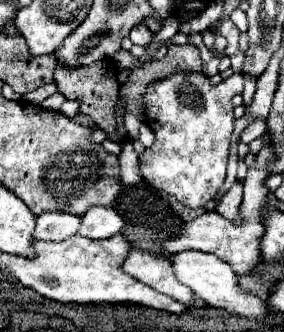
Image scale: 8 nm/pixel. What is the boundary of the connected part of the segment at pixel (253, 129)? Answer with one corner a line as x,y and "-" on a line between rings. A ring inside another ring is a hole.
256,120
256,122
250,122
244,130
242,130
242,142
252,142
256,138
260,138
262,134
266,132
266,120

